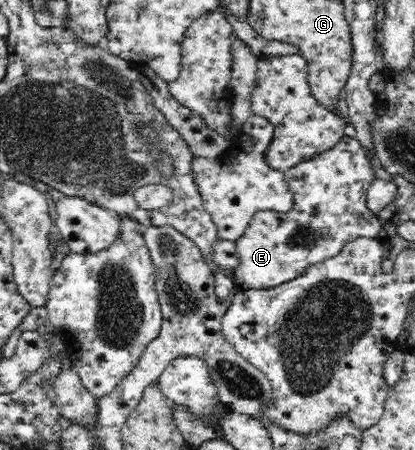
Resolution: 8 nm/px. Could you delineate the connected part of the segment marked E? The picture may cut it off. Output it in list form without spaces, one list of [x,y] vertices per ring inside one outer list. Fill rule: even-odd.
[[[344,135],[324,154],[312,161],[302,162],[300,166],[283,171],[289,189],[293,192],[295,205],[287,213],[279,214],[273,210],[259,210],[250,218],[242,236],[235,240],[238,262],[232,276],[238,291],[268,290],[290,282],[307,273],[308,267],[336,256],[344,244],[356,238],[378,238],[384,224],[378,213],[368,206],[368,193],[379,178],[374,154],[359,138]]]

